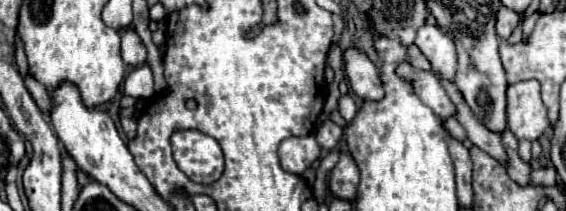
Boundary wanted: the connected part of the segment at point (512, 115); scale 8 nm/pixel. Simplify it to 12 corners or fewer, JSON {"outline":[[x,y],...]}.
{"outline":[[541,84],[507,88],[507,128],[517,140],[550,130]]}

